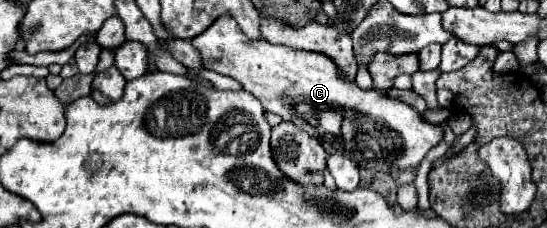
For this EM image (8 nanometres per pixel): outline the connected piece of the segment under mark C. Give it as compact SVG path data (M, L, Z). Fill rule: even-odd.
M219 16L205 32L195 36L191 44L199 52L203 68L235 78L245 92L253 94L263 104L267 112L279 114L283 120L289 120L297 128L303 128L309 136L315 136L329 154L347 154L363 168L389 172L393 168L403 170L409 166L419 166L423 156L443 140L443 130L437 124L427 124L413 106L403 104L399 100L391 100L379 90L363 92L355 82L339 80L333 60L327 60L327 56L323 54L305 52L281 44L269 44L263 36L247 38L231 16ZM345 116L347 116L347 144L341 134L341 122Z

